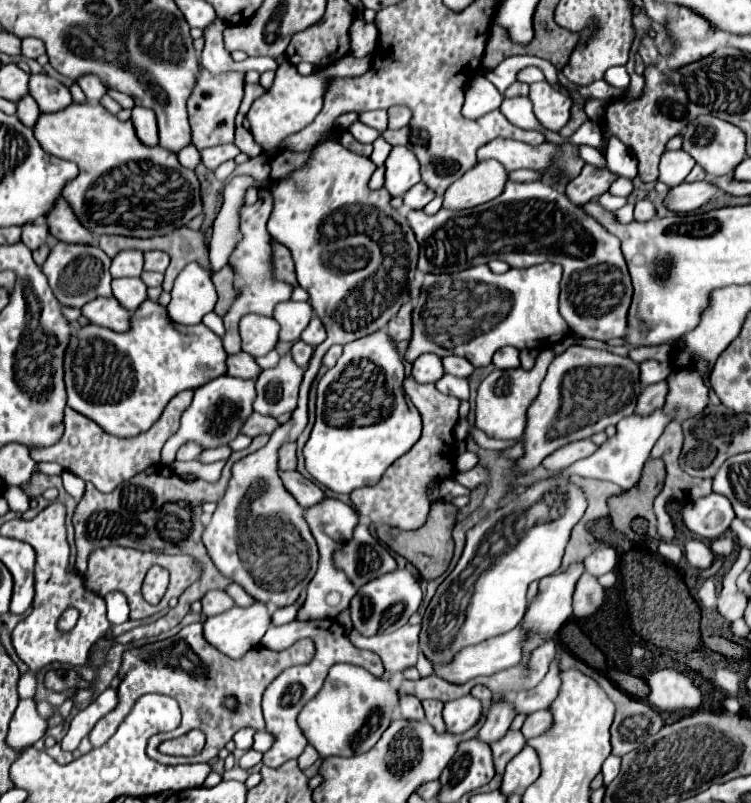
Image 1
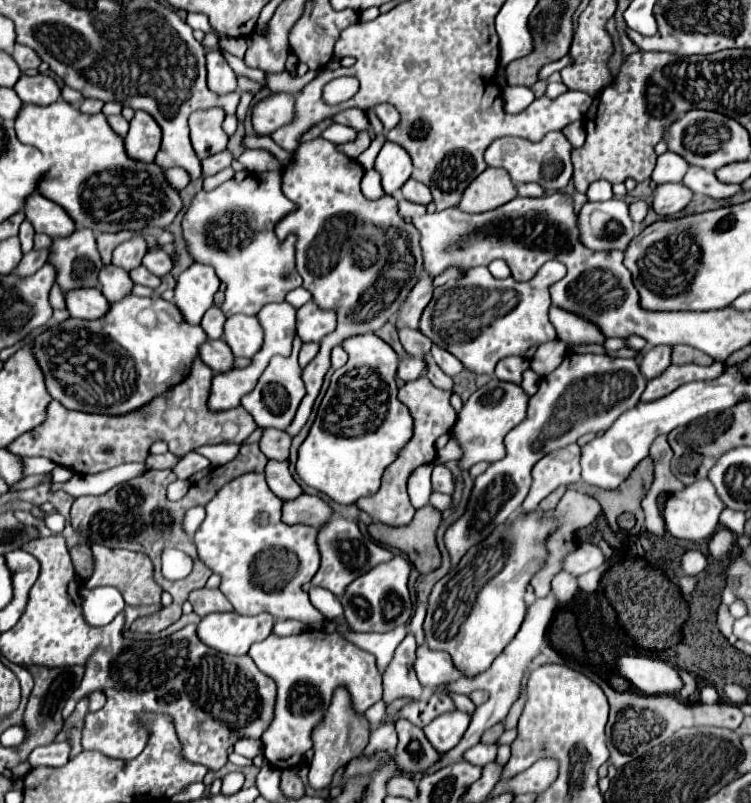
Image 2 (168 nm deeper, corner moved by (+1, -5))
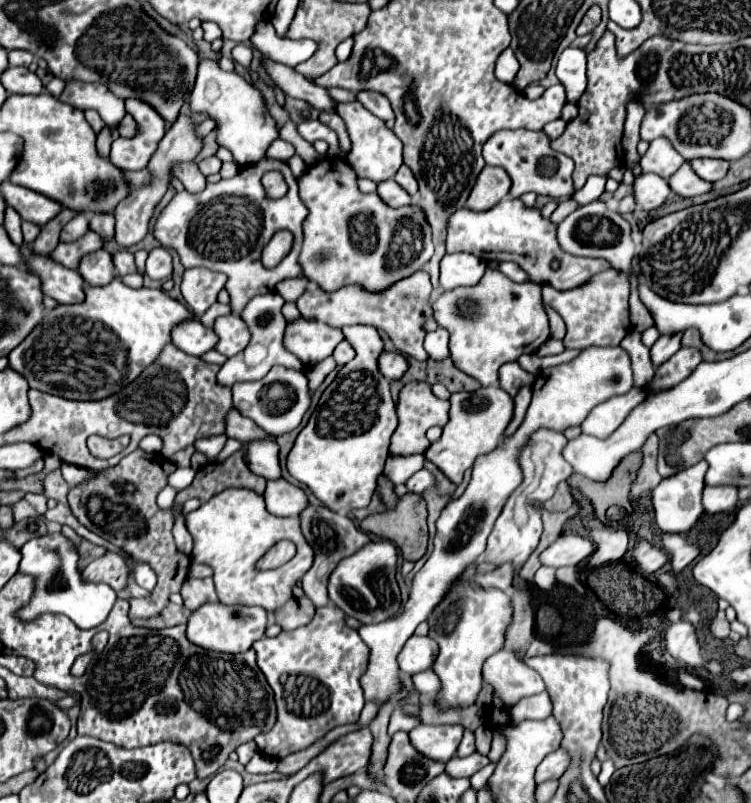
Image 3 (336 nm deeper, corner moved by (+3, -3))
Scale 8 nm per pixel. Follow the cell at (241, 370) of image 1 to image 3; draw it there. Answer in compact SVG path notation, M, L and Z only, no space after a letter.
M188 319L172 329L172 345L176 345L188 355L200 357L202 353L214 349L216 333L204 327L198 319Z

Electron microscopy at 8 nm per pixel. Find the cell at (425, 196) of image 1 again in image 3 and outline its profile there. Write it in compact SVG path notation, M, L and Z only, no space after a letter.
M402 165L402 167L398 169L398 173L394 175L394 181L396 181L406 193L410 193L412 197L418 193L418 183L416 183L412 171L410 171L406 165Z

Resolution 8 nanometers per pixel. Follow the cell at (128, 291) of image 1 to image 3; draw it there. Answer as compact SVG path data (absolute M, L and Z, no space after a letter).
M98 249L94 253L88 253L80 259L78 271L82 275L82 279L88 285L106 285L108 281L112 281L116 277L110 253L106 249Z

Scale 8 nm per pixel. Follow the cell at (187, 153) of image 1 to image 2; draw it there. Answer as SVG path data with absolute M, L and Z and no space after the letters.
M182 167L166 169L166 179L170 179L170 183L174 183L174 189L178 189L178 191L182 191L190 183L190 175Z

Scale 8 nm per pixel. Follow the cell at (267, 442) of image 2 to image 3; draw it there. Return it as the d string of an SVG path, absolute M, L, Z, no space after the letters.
M230 409L226 413L224 423L226 423L226 437L238 439L242 443L252 441L252 439L274 439L274 437L268 437L262 429L256 429L256 423L252 419L240 415L236 409Z

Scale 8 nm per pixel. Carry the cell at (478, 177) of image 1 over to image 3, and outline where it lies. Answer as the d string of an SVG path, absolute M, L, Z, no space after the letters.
M486 165L478 175L478 181L468 197L468 209L472 211L486 211L492 209L502 197L510 191L510 177L504 169Z

